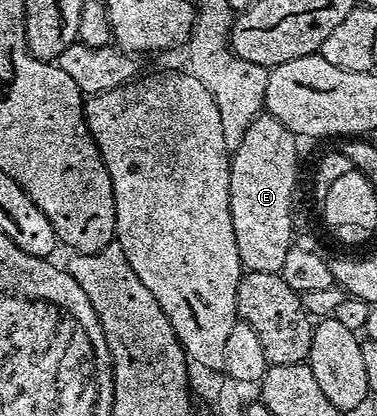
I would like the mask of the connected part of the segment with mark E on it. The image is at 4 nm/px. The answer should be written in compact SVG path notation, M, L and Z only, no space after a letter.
M260 115L252 121L241 143L230 154L229 211L233 215L233 233L241 255L243 268L248 273L277 273L282 271L285 255L293 246L291 232L296 228L291 218L297 200L295 180L299 177L299 145L294 133L285 123L273 116Z

